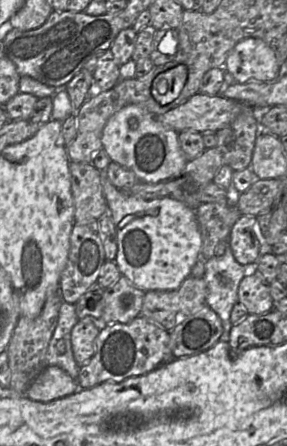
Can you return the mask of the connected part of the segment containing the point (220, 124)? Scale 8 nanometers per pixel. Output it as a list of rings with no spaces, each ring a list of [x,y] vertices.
[[[197,93],[185,103],[156,118],[178,133],[184,130],[215,133],[237,117],[241,112],[241,104],[243,103],[222,95]]]

